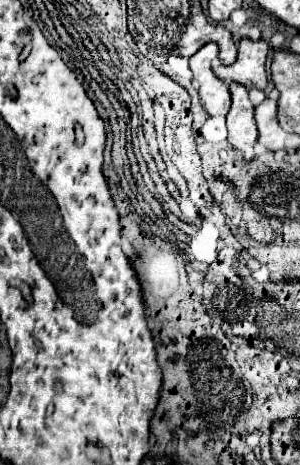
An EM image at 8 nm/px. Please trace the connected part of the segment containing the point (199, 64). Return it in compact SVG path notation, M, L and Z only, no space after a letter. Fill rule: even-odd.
M207 43L205 47L201 47L191 59L191 71L195 75L195 81L215 81L217 77L211 71L211 61L217 59L219 55L219 47L215 43Z

